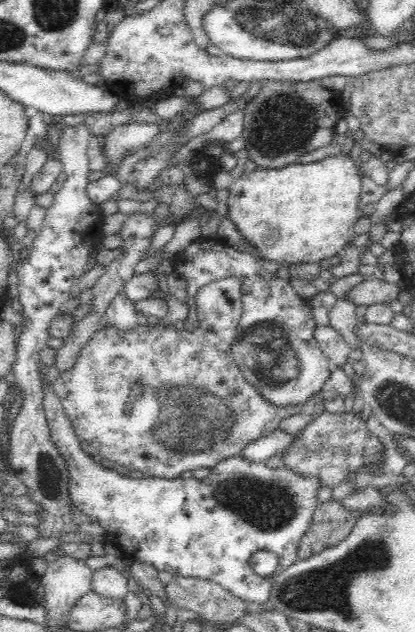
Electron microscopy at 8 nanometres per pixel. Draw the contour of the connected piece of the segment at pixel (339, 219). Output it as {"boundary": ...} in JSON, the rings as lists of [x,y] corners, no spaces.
{"boundary":[[[350,153],[324,157],[309,164],[292,163],[280,169],[258,168],[249,173],[244,172],[228,188],[229,219],[258,250],[261,259],[276,261],[284,266],[291,263],[316,264],[338,254],[354,237],[352,226],[360,217],[362,178],[360,168]]]}

